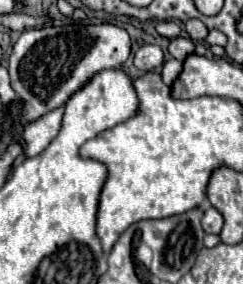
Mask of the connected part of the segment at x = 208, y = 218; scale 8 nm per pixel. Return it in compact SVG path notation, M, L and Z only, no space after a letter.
M207 208L203 216L203 230L207 234L219 234L223 228L223 216L215 208Z

